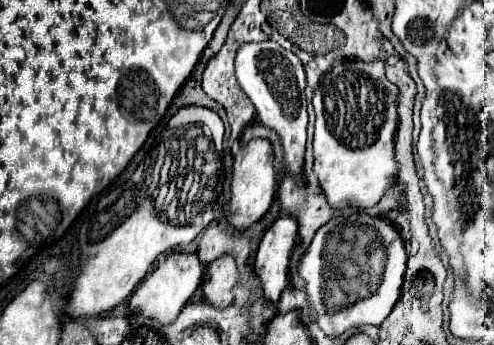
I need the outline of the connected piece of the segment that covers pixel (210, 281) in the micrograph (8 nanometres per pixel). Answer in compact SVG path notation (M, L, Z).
M223 255L207 265L203 275L203 295L205 299L217 307L223 309L233 303L233 285L237 281L237 265L231 255Z

